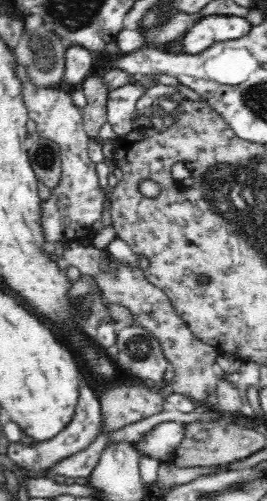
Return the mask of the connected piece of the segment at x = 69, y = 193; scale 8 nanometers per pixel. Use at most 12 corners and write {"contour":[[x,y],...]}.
{"contour":[[22,80],[40,137],[62,172],[41,199],[46,244],[93,247],[103,214],[82,109],[69,93]]}

